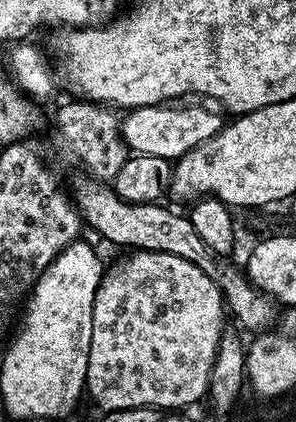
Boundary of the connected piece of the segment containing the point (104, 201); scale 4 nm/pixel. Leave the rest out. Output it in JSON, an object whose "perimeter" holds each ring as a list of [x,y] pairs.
{"perimeter":[[[89,181],[85,191],[81,191],[75,195],[75,206],[84,222],[89,223],[106,239],[109,243],[114,243],[117,247],[129,247],[125,249],[136,249],[139,251],[162,251],[163,253],[171,253],[175,257],[183,257],[183,261],[191,261],[191,265],[199,265],[199,269],[203,269],[203,273],[207,273],[207,277],[211,277],[211,281],[215,281],[215,285],[221,291],[228,310],[237,317],[238,321],[252,333],[261,333],[266,330],[275,317],[276,304],[270,295],[264,291],[258,291],[253,282],[250,281],[248,274],[244,270],[241,271],[226,256],[219,255],[211,249],[211,245],[205,244],[203,237],[199,237],[199,233],[195,233],[195,225],[191,225],[188,214],[181,213],[176,215],[173,211],[161,207],[160,202],[155,203],[128,203],[117,196],[112,186],[106,185],[101,181]]]}

